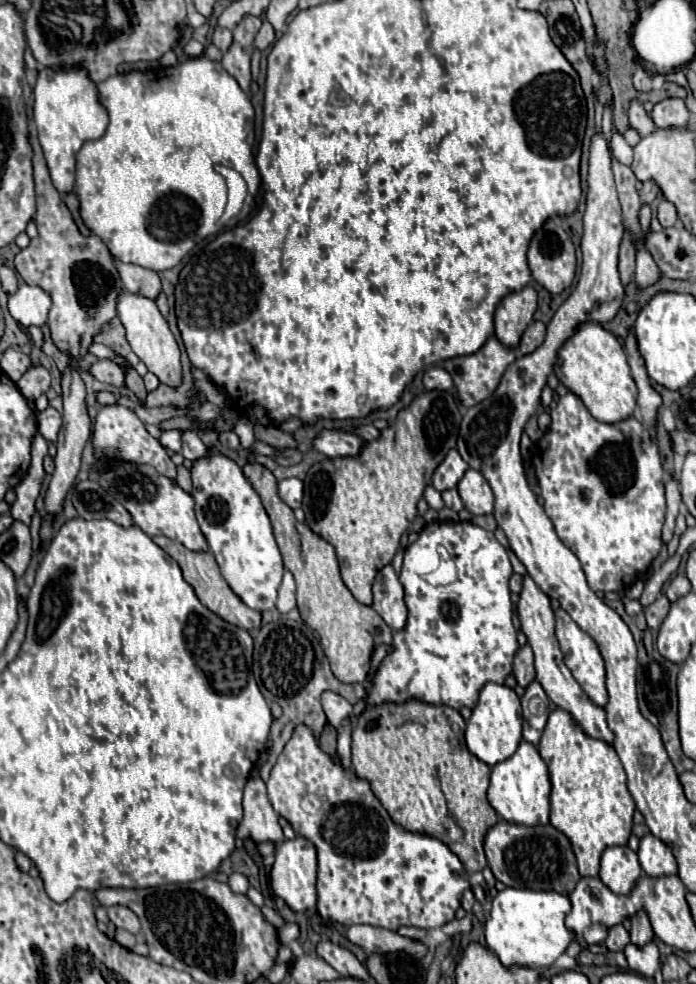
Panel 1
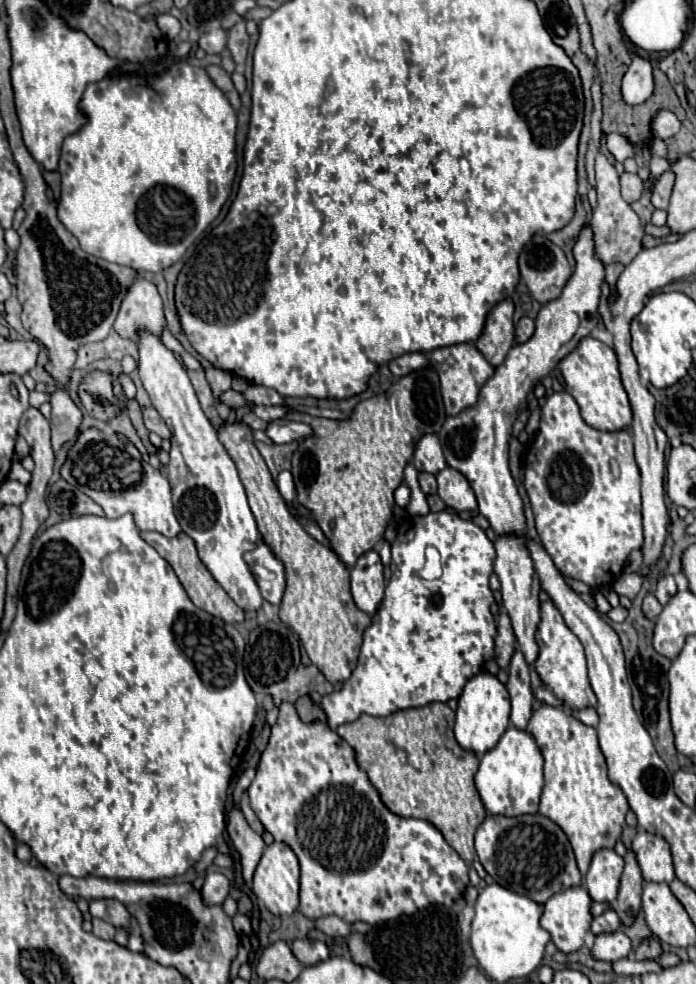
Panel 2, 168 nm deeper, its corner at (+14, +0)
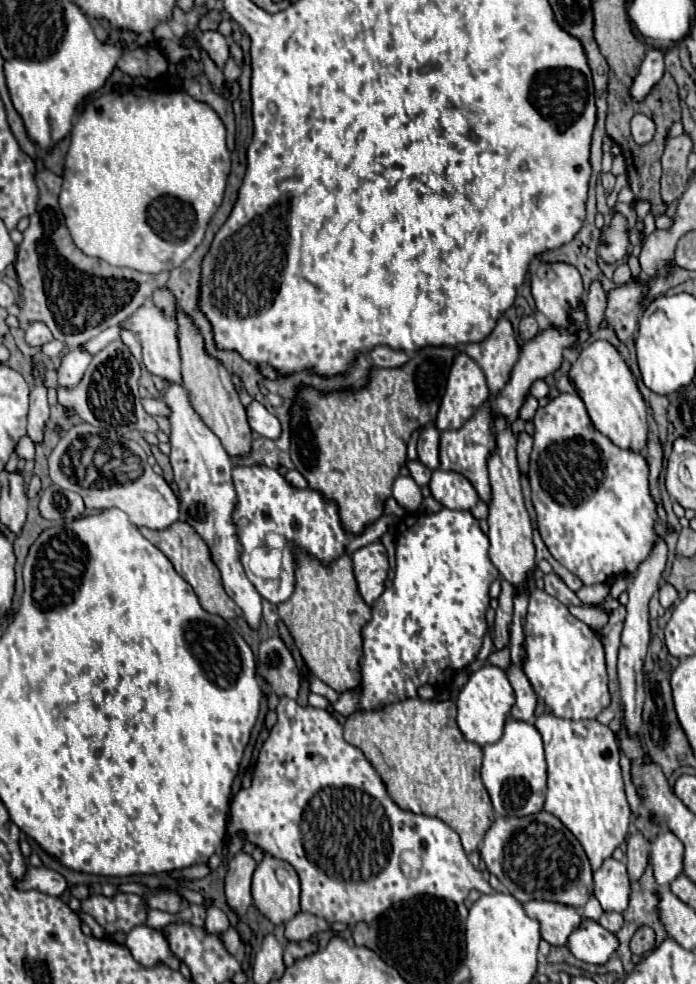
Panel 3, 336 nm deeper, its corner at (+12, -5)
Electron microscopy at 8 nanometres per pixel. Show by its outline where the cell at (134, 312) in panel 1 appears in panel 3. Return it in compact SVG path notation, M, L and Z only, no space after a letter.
M167 384L165 402L171 408L171 466L175 474L175 482L181 492L181 512L183 520L189 522L197 534L207 542L211 548L213 560L223 576L225 592L235 600L235 604L241 608L243 618L247 624L257 630L261 622L261 596L255 590L255 586L249 582L249 578L243 572L241 560L239 560L239 538L235 532L235 526L231 522L231 512L235 508L235 488L231 482L231 470L233 464L229 460L229 454L225 452L219 438L205 426L205 422L199 418L199 414L191 408L187 390L179 384Z

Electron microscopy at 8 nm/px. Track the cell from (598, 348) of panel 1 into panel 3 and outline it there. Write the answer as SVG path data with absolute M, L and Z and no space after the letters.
M605 340L593 342L587 350L581 352L577 362L571 366L569 376L577 388L577 394L585 402L591 422L599 432L603 432L613 444L617 444L623 450L633 452L645 450L649 438L649 420L647 420L649 406L645 404L643 394L639 392L627 362L623 360L623 356L615 346L611 346Z

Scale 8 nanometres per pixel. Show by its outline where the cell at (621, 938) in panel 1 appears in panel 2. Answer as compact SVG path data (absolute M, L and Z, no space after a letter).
M609 909L609 911L605 911L603 915L595 917L595 919L593 919L593 923L591 923L591 931L593 931L593 935L613 933L613 931L617 931L619 927L621 927L621 923L619 923L617 913L615 913L613 909Z

